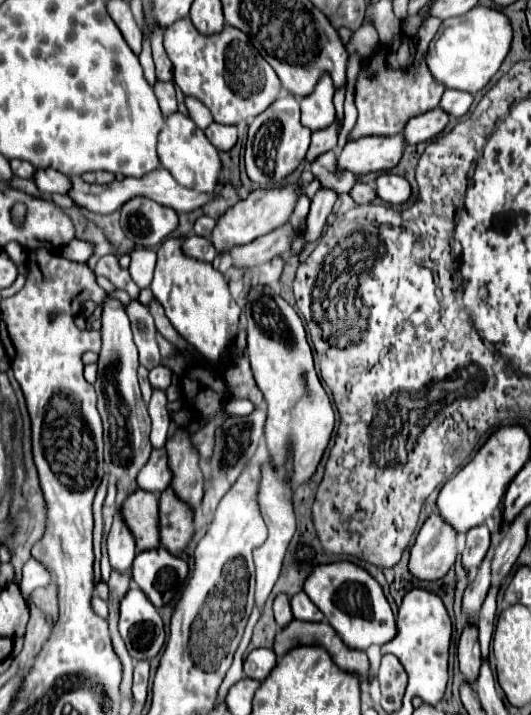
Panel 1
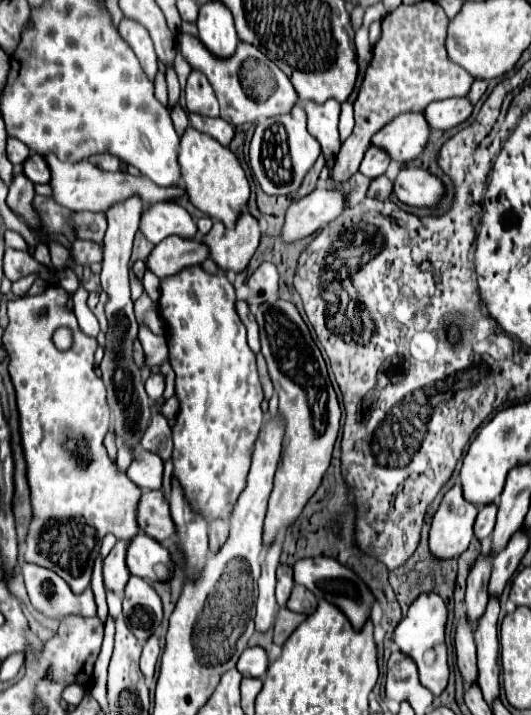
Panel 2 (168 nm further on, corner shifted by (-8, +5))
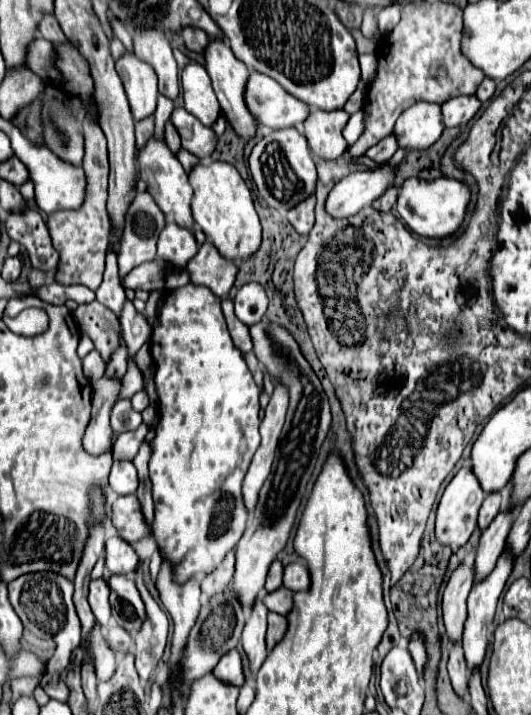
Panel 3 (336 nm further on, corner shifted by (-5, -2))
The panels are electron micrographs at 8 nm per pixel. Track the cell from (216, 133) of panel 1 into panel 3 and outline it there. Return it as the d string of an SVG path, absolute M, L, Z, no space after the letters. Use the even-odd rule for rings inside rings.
M174 108L170 120L174 122L180 138L182 138L182 148L192 152L198 158L212 156L216 148L216 134L212 128L206 128L200 124L198 118L188 114L184 108Z

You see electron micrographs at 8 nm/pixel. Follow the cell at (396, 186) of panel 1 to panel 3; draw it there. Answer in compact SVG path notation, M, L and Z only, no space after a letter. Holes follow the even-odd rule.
M412 176L404 180L404 184L400 186L396 208L412 232L428 238L444 238L448 234L454 234L460 228L468 200L470 200L470 190L458 180L452 178L422 180Z

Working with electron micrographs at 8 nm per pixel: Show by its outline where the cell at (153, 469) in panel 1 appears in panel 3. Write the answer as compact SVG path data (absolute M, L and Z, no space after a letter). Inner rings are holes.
M114 462L110 472L110 490L118 496L136 494L138 490L138 472L132 462Z

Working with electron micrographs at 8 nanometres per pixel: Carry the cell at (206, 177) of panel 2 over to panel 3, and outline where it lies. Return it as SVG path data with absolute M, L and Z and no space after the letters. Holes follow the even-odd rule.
M214 160L208 166L198 162L190 170L188 178L194 188L194 196L192 196L194 222L204 230L208 240L214 242L220 254L234 262L242 262L244 258L254 254L260 246L262 228L260 228L258 214L254 210L250 188L246 186L238 170L232 164L220 160Z

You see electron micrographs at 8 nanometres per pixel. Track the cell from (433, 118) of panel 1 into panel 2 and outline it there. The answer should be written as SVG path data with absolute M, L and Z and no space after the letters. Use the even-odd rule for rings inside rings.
M451 97L451 99L443 99L439 103L431 103L425 109L425 117L431 125L431 129L451 129L463 121L469 119L473 111L473 105L467 97Z

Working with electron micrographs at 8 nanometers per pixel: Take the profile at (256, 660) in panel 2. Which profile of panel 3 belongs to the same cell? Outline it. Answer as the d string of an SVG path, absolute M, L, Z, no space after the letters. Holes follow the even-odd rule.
M230 650L226 656L222 656L218 666L214 668L214 676L218 676L226 684L234 684L234 686L244 684L244 668L238 650Z

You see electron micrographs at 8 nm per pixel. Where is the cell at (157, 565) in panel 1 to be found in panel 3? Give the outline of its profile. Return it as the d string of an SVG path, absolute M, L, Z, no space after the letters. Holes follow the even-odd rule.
M118 534L108 536L106 540L106 568L112 574L128 574L136 572L136 566L140 566L140 556L136 554L134 546L124 542Z

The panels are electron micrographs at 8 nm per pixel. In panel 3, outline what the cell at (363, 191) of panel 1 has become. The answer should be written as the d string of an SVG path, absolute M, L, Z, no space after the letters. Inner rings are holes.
M388 188L388 190L386 190L386 194L382 194L380 198L376 198L376 200L372 202L372 206L374 206L376 210L390 212L390 208L392 208L392 206L394 206L394 202L396 202L396 194L398 194L398 190L396 190L396 188Z

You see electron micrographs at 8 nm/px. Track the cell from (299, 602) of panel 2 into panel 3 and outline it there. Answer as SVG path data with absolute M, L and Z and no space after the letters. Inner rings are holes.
M282 586L280 590L268 594L268 596L264 598L264 604L268 606L270 612L276 612L276 614L286 616L286 614L292 612L292 598L294 598L294 592Z

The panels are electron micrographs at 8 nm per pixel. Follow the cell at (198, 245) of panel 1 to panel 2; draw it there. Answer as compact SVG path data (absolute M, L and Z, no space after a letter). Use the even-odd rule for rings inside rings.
M167 237L149 253L147 269L159 279L165 279L187 267L199 265L203 259L207 259L207 247L203 247L197 239Z

